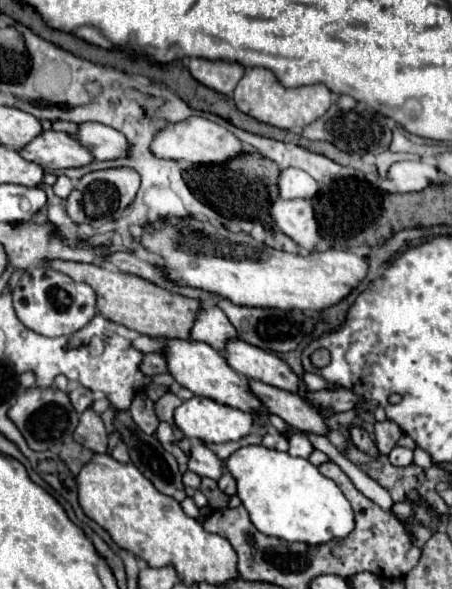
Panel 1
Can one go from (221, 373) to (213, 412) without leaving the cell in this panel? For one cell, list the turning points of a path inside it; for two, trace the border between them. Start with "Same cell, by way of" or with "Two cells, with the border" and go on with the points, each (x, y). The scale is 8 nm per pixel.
Two cells, with the border (195, 395), (208, 397), (221, 405), (228, 405), (233, 407), (233, 409), (240, 409), (245, 413), (250, 413), (254, 417), (255, 426)

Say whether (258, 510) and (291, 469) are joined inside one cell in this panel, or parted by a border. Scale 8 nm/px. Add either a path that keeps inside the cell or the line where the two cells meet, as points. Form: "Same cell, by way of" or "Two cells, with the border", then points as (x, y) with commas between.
Same cell, by way of (265, 484)

